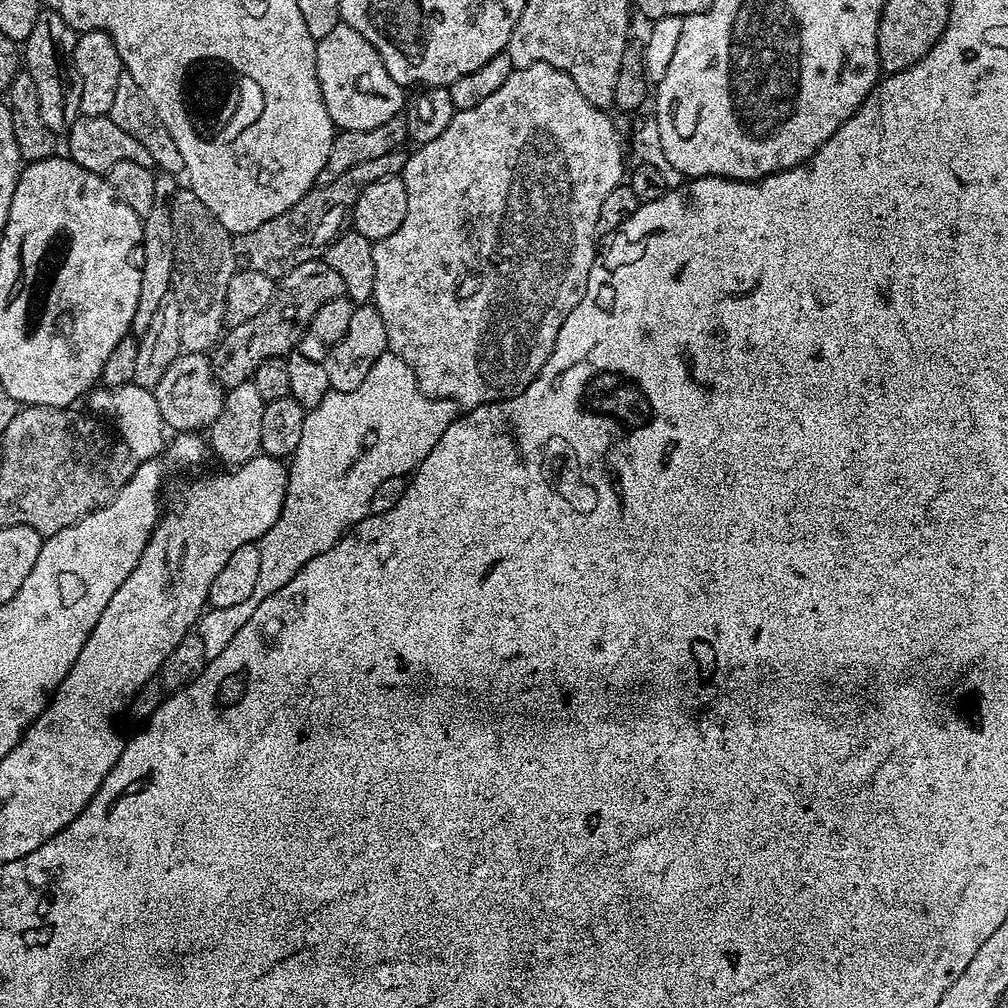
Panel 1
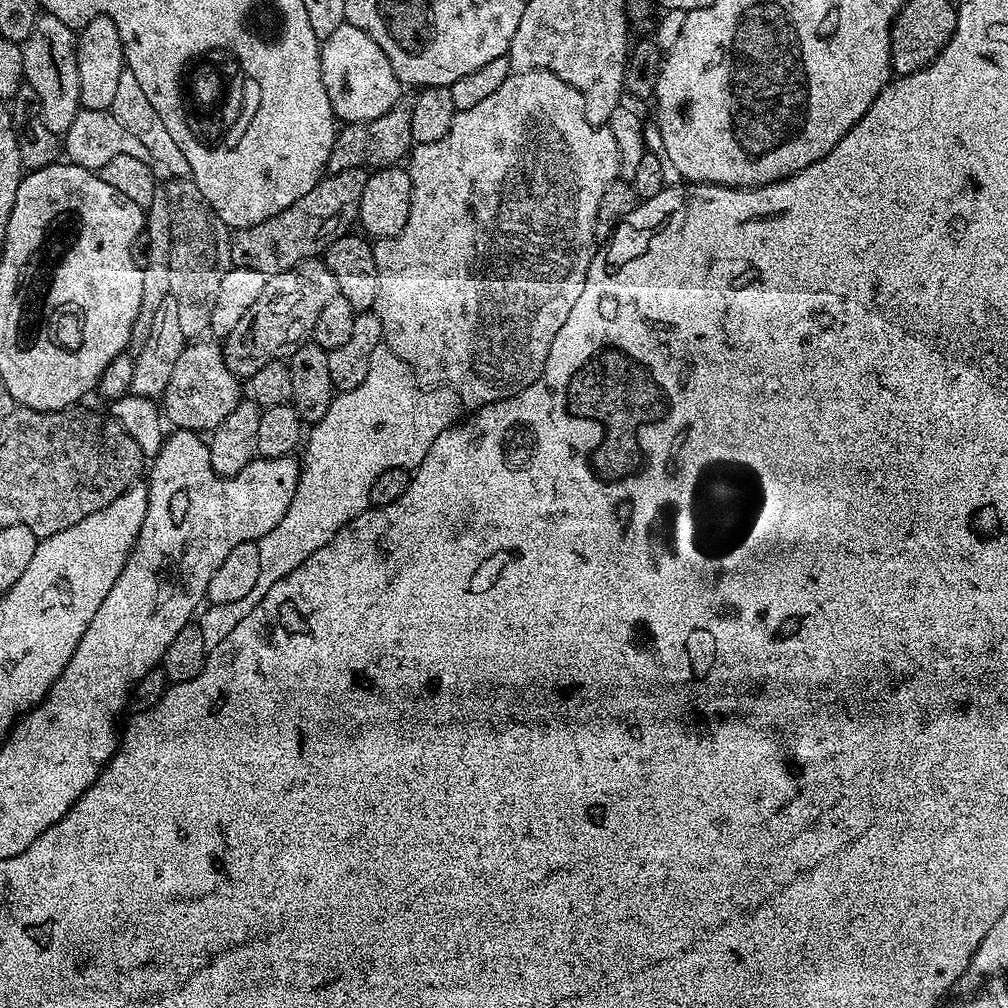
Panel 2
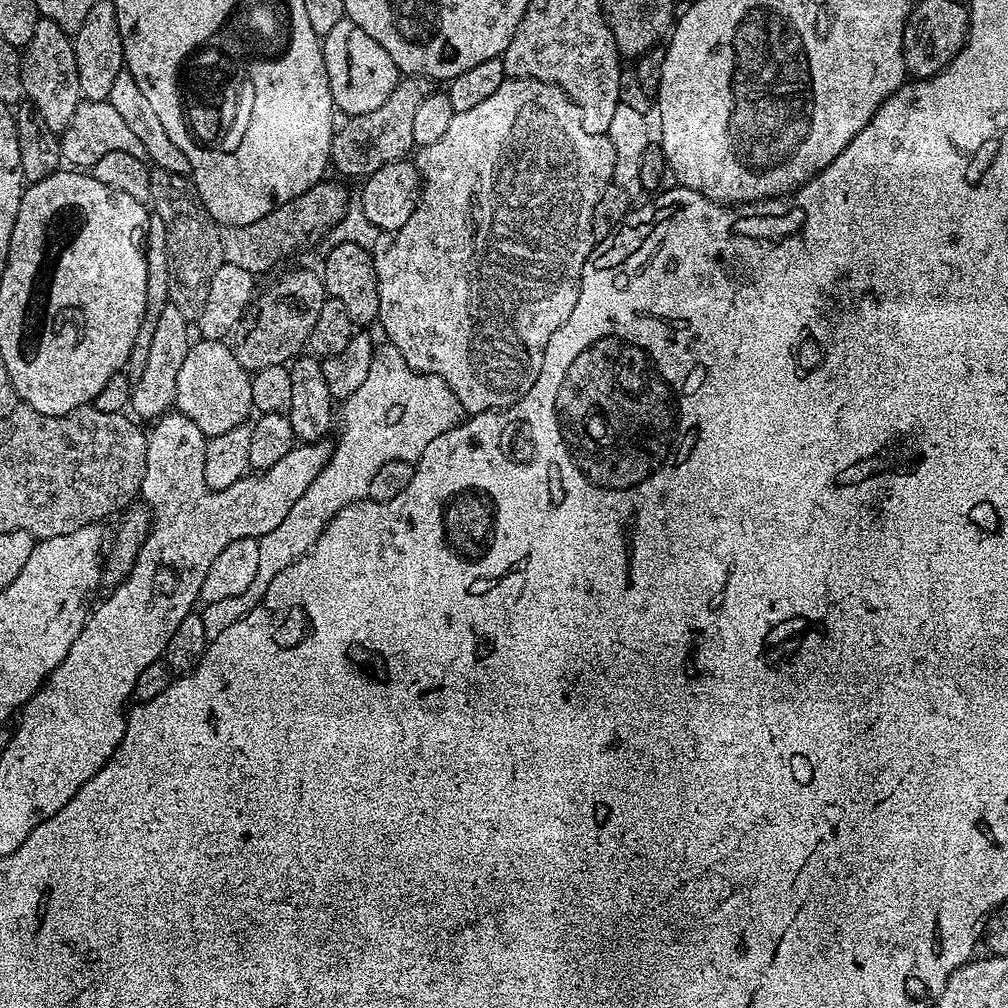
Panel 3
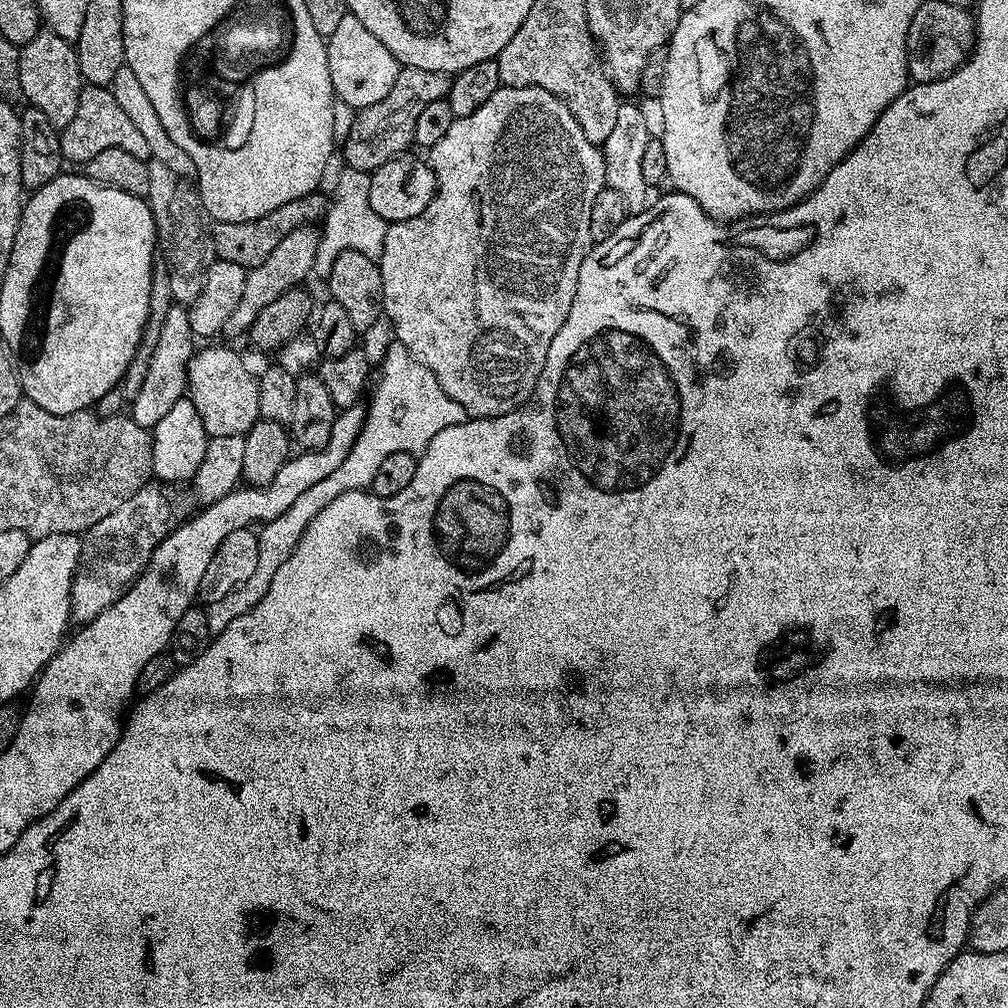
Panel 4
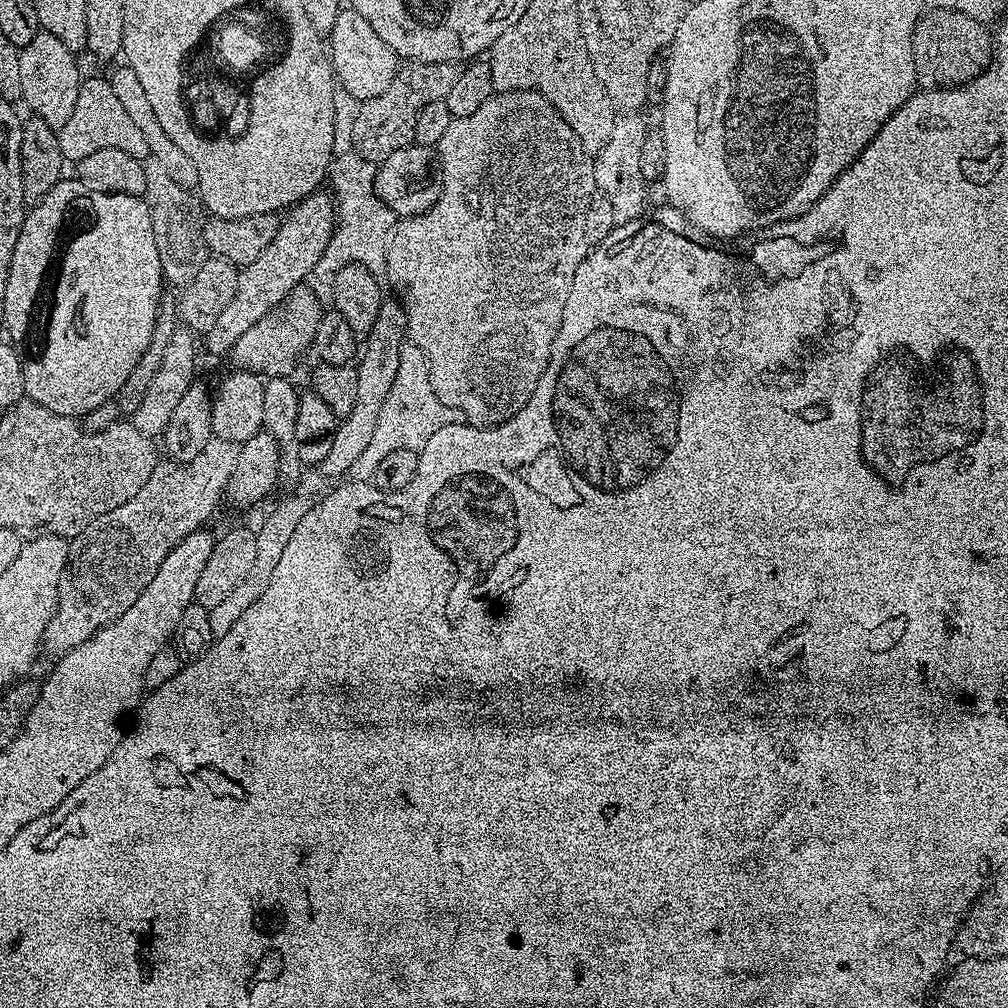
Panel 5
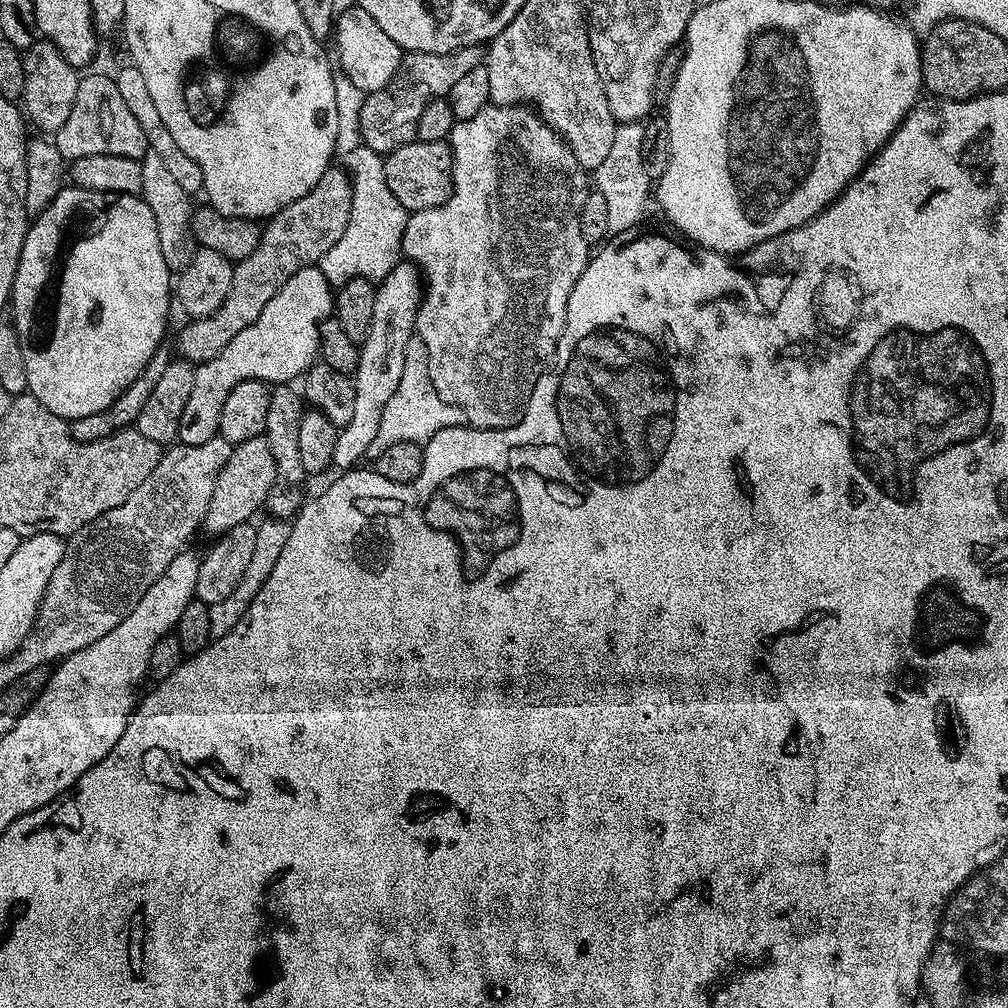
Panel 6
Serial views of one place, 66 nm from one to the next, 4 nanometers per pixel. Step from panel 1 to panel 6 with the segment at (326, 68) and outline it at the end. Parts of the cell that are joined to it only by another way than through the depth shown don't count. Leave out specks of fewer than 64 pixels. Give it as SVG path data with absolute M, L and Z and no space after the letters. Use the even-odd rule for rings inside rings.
M353 6L339 13L334 21L335 40L337 56L335 59L338 61L339 71L365 94L381 92L390 82L390 78L394 78L400 65L402 49L398 42L393 42L384 33L378 22L374 22L374 18L370 18L370 14L366 14L366 10Z

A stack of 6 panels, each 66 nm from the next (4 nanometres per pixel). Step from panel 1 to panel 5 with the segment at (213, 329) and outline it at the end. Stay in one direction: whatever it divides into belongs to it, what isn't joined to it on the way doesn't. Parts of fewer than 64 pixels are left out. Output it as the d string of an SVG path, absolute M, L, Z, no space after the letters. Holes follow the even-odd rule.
M149 155L148 159L144 161L144 169L146 170L146 190L142 199L148 204L150 222L154 222L154 234L158 242L158 254L162 261L164 278L169 285L183 286L192 280L194 274L198 274L198 270L202 270L202 266L210 259L204 237L206 209L193 189L178 186L178 182L174 182L174 178L170 178L170 173L164 169L162 162L158 162L158 158Z

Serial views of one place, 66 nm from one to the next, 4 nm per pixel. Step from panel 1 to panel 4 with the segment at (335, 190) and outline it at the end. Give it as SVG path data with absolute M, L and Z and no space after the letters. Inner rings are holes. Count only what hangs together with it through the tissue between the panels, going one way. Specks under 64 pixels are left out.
M317 190L294 202L286 202L286 206L278 206L278 210L270 210L270 214L262 214L262 218L254 218L250 222L215 221L212 237L217 257L226 262L234 262L245 270L257 268L259 264L266 262L266 258L270 258L270 253L277 248L278 242L282 242L282 238L286 238L286 234L290 234L290 230L306 228L323 221L330 200L322 193L323 191Z

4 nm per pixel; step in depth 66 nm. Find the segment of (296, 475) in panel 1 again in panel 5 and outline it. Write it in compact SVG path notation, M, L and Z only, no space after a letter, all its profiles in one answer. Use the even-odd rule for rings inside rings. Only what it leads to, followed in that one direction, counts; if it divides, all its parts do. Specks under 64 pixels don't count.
M410 342L401 344L398 374L394 374L394 386L390 386L390 394L386 394L386 402L382 402L382 411L378 413L378 426L374 429L374 438L370 438L366 450L359 456L358 462L354 462L351 475L356 478L372 477L374 470L378 470L378 462L382 462L386 454L403 448L419 450L426 442L430 442L430 437L437 430L442 430L442 426L455 424L457 420L457 413L447 408L438 398L438 394L434 394L426 354L422 354L422 350L418 350L418 346ZM288 496L261 522L260 528L255 529L254 566L250 566L246 578L242 578L242 582L238 582L238 586L234 586L234 591L224 601L218 602L218 606L208 610L213 637L226 634L226 630L230 630L230 626L234 626L234 622L238 622L238 618L242 618L242 614L246 614L246 609L254 606L254 602L262 594L262 590L266 590L266 586L274 574L274 566L278 566L278 558L282 558L282 550L286 550L286 542L290 542L290 534L294 534L294 530L298 530L298 522L302 522L309 507L309 501L304 501L302 497Z

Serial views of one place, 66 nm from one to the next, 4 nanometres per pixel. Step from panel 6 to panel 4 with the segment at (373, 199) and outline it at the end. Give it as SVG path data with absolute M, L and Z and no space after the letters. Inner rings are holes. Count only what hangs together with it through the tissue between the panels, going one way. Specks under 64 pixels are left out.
M345 167L344 173L336 180L336 189L330 192L328 211L324 214L318 254L316 255L315 275L327 278L330 266L334 266L334 258L346 250L358 250L358 254L366 254L378 258L382 254L382 246L386 238L389 221L374 214L370 206L370 175L358 168Z

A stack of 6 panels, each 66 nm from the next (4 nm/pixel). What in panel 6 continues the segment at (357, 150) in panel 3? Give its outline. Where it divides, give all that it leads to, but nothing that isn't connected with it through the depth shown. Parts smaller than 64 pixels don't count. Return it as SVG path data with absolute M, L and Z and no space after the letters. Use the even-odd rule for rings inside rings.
M481 45L466 46L450 54L422 54L404 52L400 65L381 92L369 92L365 95L361 110L361 138L363 147L381 154L393 152L404 144L416 139L418 114L426 110L430 102L447 97L453 86L459 82L474 66L485 63L486 52Z

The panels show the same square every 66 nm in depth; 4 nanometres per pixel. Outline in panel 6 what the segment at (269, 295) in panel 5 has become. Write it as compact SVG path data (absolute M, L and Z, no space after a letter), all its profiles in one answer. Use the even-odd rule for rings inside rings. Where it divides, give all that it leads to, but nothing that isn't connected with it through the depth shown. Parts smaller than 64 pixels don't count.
M329 166L310 194L298 198L298 202L290 202L290 206L271 217L263 225L254 254L235 261L226 302L222 302L214 314L193 319L181 330L179 355L191 360L193 365L205 364L220 353L222 346L234 339L234 334L242 334L242 330L246 330L246 326L250 326L250 322L262 314L266 302L270 302L270 298L282 290L291 276L303 268L319 265L326 250L330 250L330 246L342 238L346 222L350 222L351 201L352 181L349 173L343 167Z

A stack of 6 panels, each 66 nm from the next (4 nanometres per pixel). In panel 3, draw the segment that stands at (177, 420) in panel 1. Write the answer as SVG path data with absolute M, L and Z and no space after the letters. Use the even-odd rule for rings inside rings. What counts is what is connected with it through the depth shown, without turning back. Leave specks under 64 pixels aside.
M197 339L189 347L178 370L174 408L190 418L190 422L209 438L234 430L234 426L245 423L249 419L247 416L253 415L252 377L234 358L231 347L224 340Z

